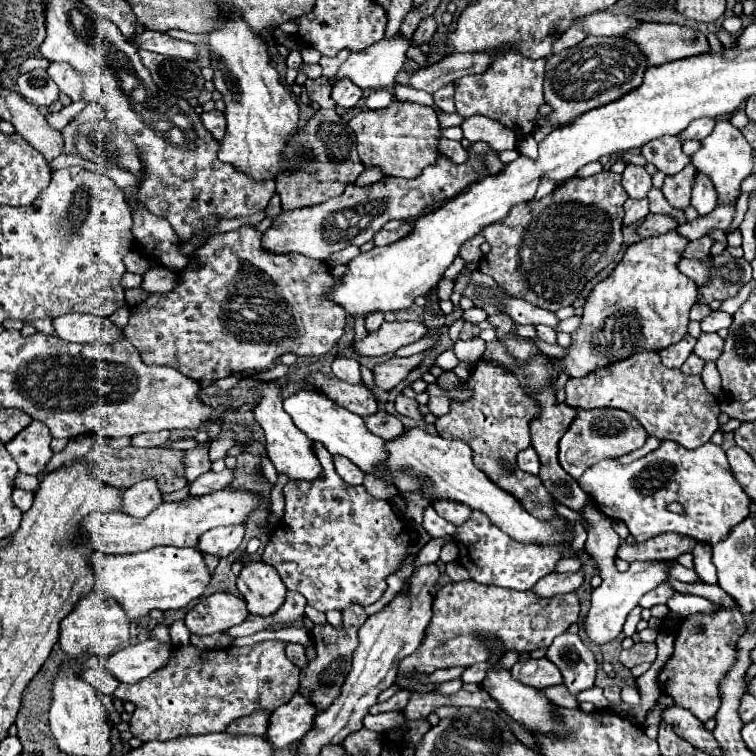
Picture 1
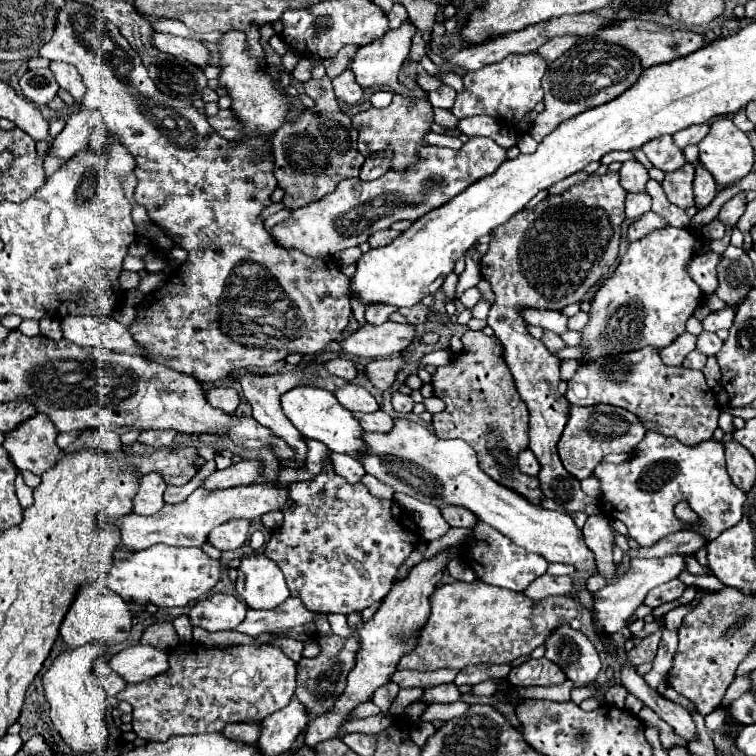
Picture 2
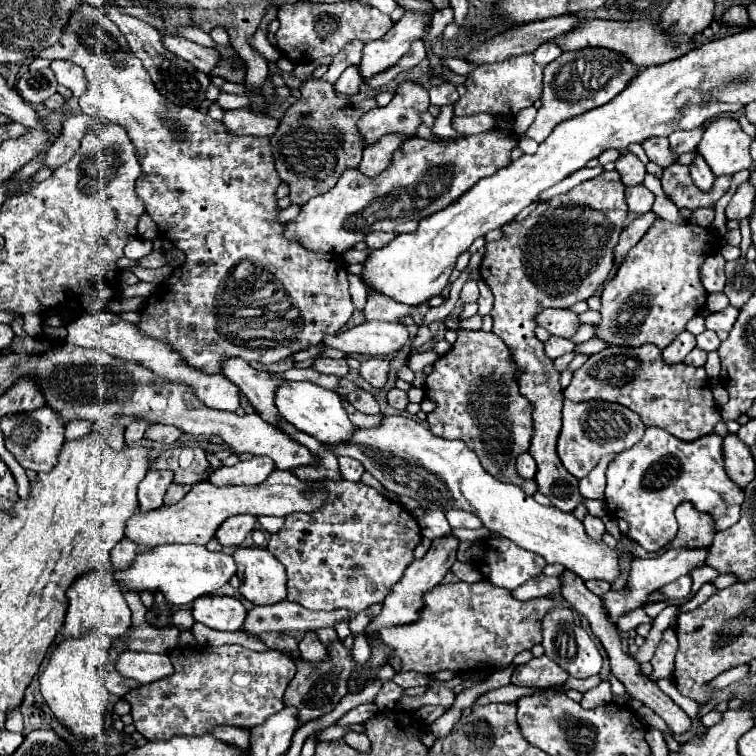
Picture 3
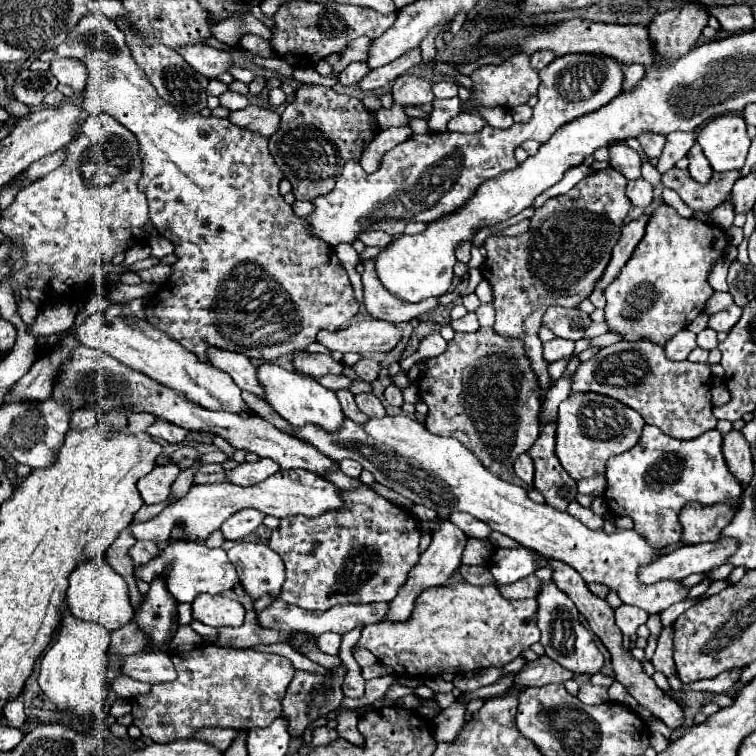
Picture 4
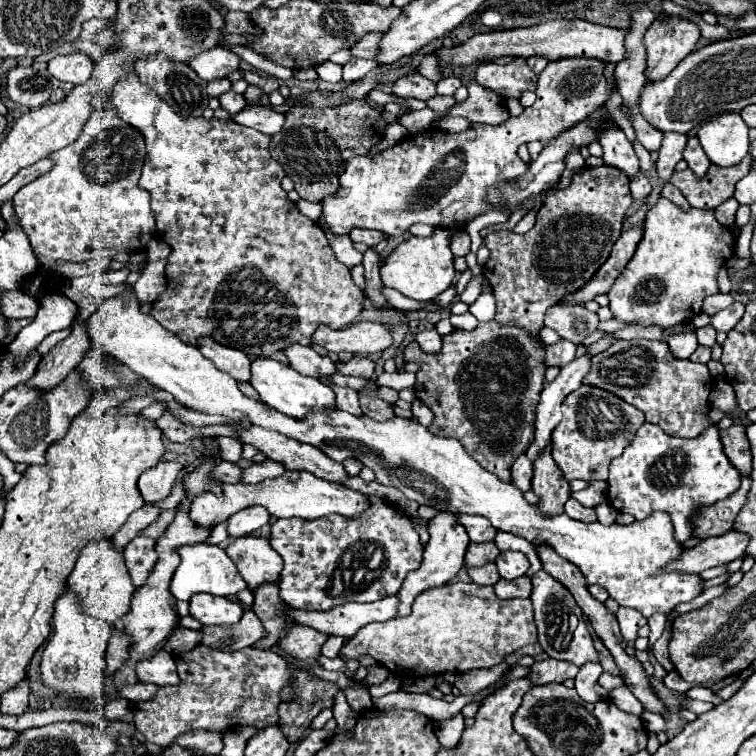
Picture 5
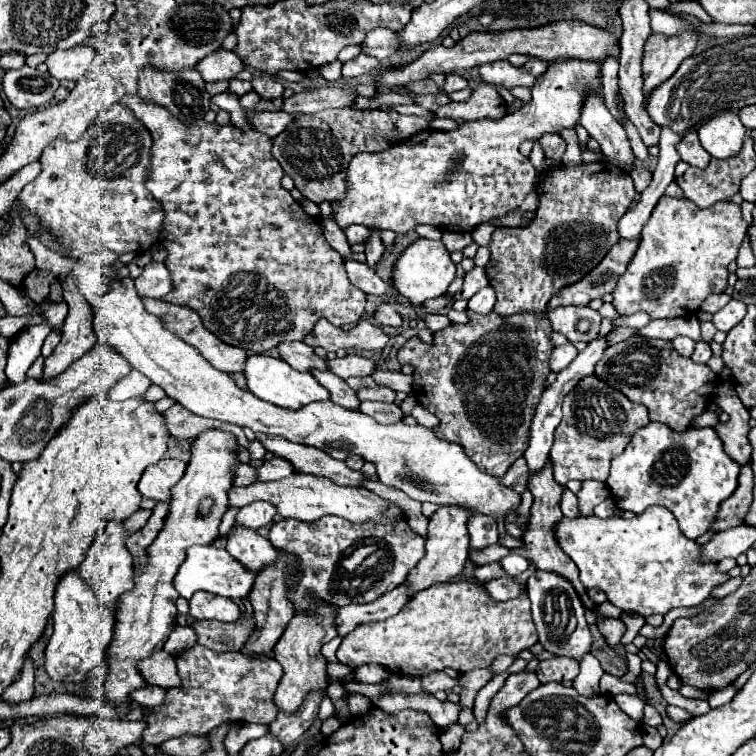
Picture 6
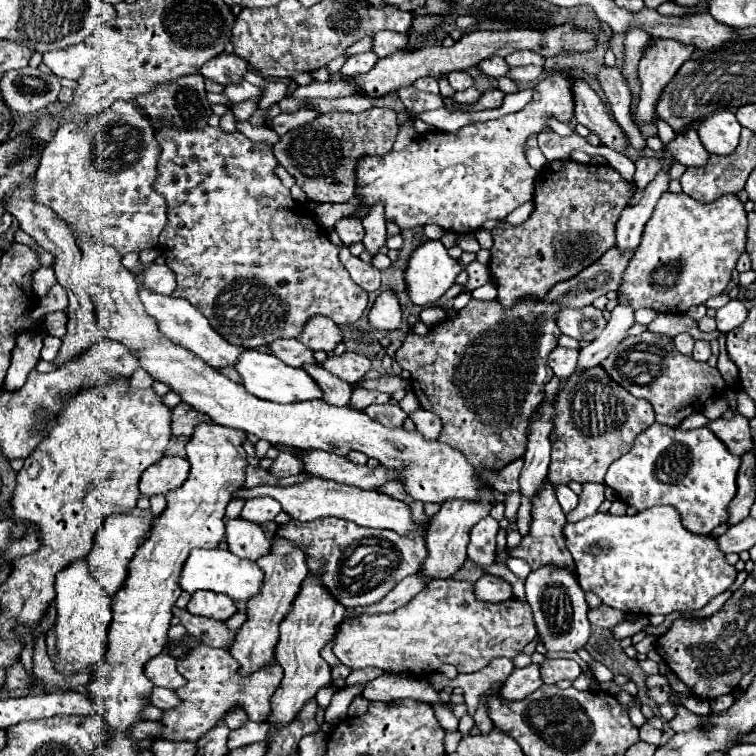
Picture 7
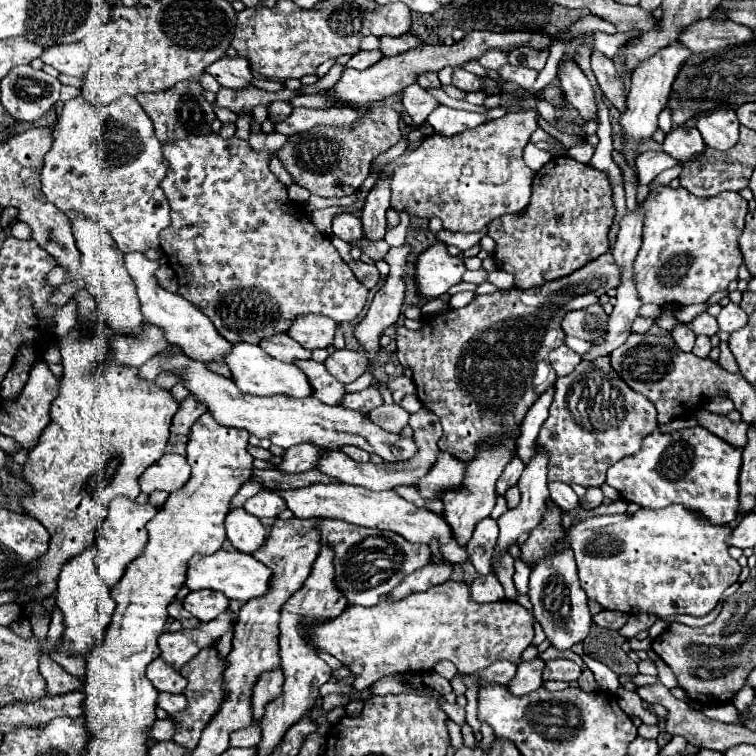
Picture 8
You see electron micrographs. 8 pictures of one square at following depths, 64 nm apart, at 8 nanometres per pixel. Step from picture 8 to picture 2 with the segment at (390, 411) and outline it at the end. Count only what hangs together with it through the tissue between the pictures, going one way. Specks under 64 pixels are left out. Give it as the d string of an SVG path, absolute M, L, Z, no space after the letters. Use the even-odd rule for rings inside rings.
M348 384L344 388L338 388L334 392L334 396L350 412L376 412L380 408L378 402L374 400L374 396L368 390L364 390L362 386Z

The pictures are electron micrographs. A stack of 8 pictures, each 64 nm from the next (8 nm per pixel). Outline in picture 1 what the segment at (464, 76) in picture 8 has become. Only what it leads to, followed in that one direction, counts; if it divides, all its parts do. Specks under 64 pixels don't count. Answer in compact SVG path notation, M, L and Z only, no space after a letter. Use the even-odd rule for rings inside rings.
M448 84L448 86L440 88L438 92L434 92L432 98L434 98L434 104L440 110L444 110L444 112L454 112L456 110L454 108L454 86L452 84Z

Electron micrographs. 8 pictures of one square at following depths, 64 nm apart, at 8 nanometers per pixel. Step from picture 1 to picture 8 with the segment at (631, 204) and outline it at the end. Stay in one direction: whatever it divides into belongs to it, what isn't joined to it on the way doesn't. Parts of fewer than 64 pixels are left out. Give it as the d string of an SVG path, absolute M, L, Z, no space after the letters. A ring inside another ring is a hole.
M650 150L638 156L636 160L636 170L638 170L638 180L640 184L650 184L652 178L656 178L660 172L676 166L678 160L672 160L672 156L668 156L662 150Z

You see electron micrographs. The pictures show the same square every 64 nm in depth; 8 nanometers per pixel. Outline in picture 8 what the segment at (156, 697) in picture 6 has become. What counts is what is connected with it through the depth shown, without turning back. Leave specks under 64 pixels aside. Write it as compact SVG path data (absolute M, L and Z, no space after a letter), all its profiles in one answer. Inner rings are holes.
M160 692L158 706L164 708L170 716L174 716L178 712L184 712L184 708L188 706L188 702L186 702L184 694L166 694L166 692Z

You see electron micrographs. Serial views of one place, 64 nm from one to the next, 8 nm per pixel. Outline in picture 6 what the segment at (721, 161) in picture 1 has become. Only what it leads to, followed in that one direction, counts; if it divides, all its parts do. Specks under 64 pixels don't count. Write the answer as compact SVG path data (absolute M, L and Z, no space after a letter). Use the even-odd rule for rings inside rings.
M724 112L698 128L700 144L714 156L714 158L730 158L740 152L746 128L738 120L734 112Z

